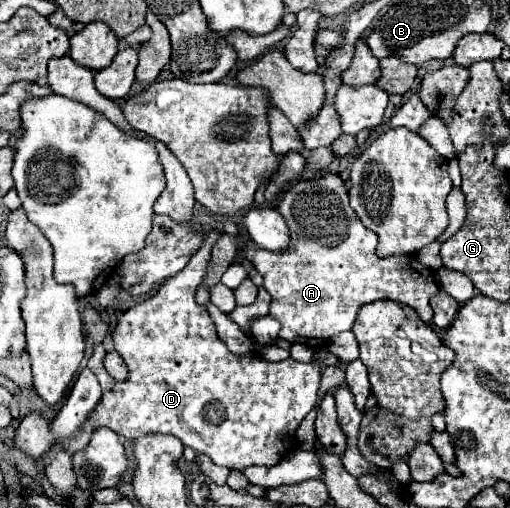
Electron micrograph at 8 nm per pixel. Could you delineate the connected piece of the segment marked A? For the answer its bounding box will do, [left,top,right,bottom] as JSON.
[241,173,439,346]

